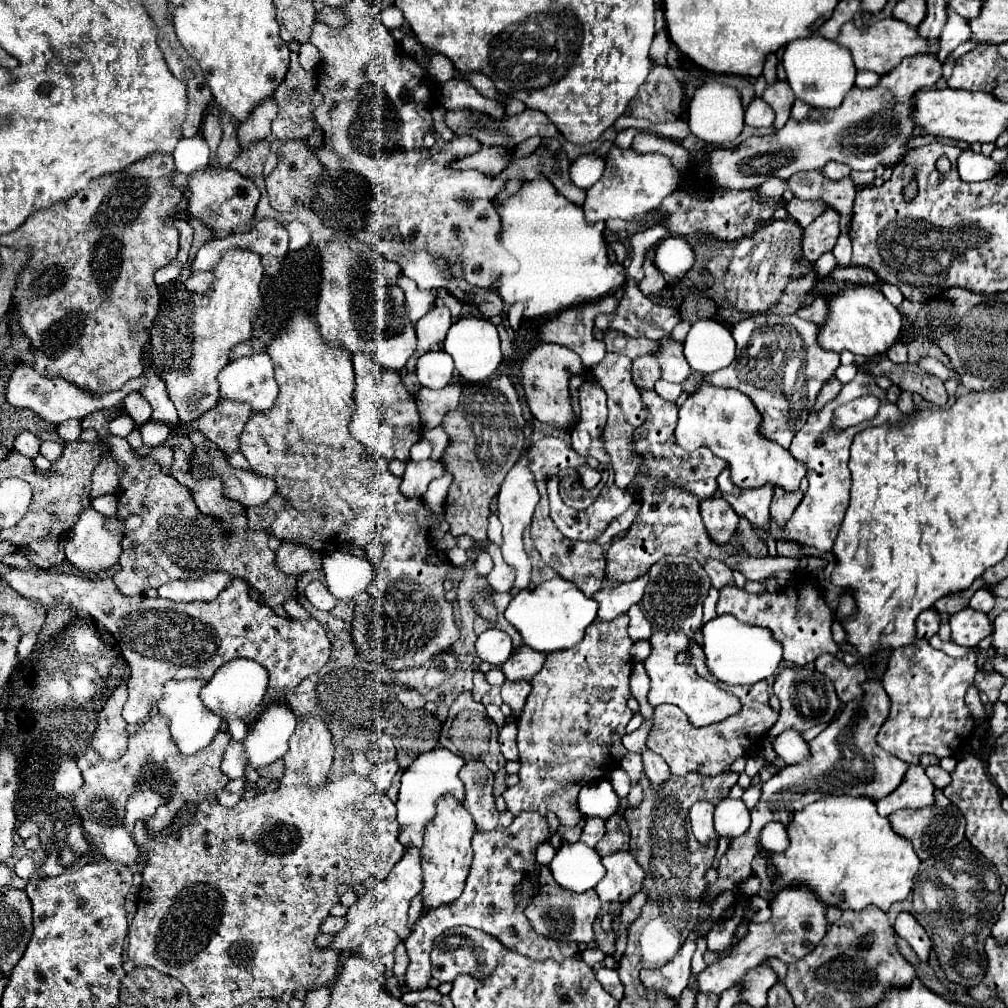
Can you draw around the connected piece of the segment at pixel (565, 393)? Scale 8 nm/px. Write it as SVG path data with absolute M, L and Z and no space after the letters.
M541 343L535 349L531 349L525 357L521 357L519 365L521 365L521 383L525 389L525 401L531 409L531 413L539 421L551 423L559 429L573 427L575 413L573 413L571 401L569 401L569 377L579 375L583 371L579 355L563 345Z

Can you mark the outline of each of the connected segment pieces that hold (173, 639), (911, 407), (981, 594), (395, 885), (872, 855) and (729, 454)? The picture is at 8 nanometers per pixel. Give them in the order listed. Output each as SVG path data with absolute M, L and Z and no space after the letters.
M13 569L3 575L3 579L23 597L35 599L45 607L51 607L57 601L63 601L71 609L83 611L91 615L97 623L101 623L119 643L121 653L131 667L129 675L129 699L123 707L123 719L128 724L144 722L152 707L161 695L161 687L169 679L211 679L215 671L233 661L233 659L253 659L263 665L269 673L269 687L275 689L293 689L305 677L313 675L321 669L331 653L331 643L327 639L325 629L319 625L317 619L291 619L279 617L273 609L261 601L251 599L251 587L243 579L233 579L233 583L221 591L221 595L209 603L193 601L193 603L175 603L167 599L149 599L145 595L127 597L123 595L111 577L85 577L75 573L51 573L51 571L21 571Z
M901 391L896 405L899 407L899 410L905 414L912 413L916 410L912 394L909 393L909 391Z
M979 589L979 591L971 597L969 607L975 609L975 611L981 611L981 613L989 613L989 611L993 609L993 601L995 601L995 597L993 597L993 593L991 593L989 589Z
M409 845L403 857L395 863L387 879L379 881L379 885L373 891L367 891L365 895L359 897L358 901L348 909L346 915L346 925L343 931L333 935L333 943L329 949L335 953L347 953L347 951L361 953L361 945L365 941L365 931L371 925L385 925L393 929L401 941L405 941L411 931L409 931L409 903L415 895L419 895L423 889L423 871L421 871L421 861L419 861L419 849L415 845Z
M827 795L815 801L815 809L801 809L795 811L789 823L789 837L791 845L781 855L771 855L773 867L779 871L779 879L773 883L773 891L799 883L811 887L827 905L839 905L841 909L855 909L861 911L867 905L877 905L883 911L895 901L903 901L911 887L913 877L921 865L921 859L913 851L911 841L901 837L893 831L887 817L877 813L877 805L873 799L867 797L851 797L851 795Z
M703 379L701 385L679 407L675 439L685 451L695 451L699 445L707 445L717 457L729 463L731 479L739 487L751 489L771 483L783 487L785 491L799 489L801 479L807 475L807 467L791 457L789 449L763 437L761 425L763 417L747 395L731 387L715 387Z

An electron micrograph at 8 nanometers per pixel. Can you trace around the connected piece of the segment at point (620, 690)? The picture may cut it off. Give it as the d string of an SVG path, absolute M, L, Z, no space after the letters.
M619 615L613 621L593 621L587 627L583 641L575 645L571 653L549 653L543 669L531 679L533 691L527 697L521 715L517 717L517 747L521 763L519 783L507 787L503 793L507 809L513 815L519 815L521 811L539 811L541 815L547 815L553 811L563 825L577 825L581 821L581 813L573 807L573 803L581 787L595 779L609 777L609 773L625 757L627 749L623 747L621 737L625 735L625 727L633 717L633 711L627 707L631 697L629 677L633 669L633 641L627 633L627 627L629 615Z

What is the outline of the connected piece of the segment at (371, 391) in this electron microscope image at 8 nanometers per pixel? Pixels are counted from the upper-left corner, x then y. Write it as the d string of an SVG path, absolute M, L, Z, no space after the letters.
M355 353L353 355L353 367L355 367L355 411L351 415L349 433L365 445L367 453L381 459L409 459L409 449L415 445L421 437L421 421L415 405L415 397L405 389L401 377L397 371L387 369L383 365L375 365L367 353Z

